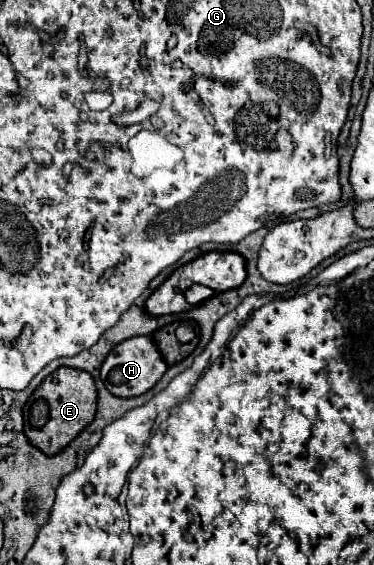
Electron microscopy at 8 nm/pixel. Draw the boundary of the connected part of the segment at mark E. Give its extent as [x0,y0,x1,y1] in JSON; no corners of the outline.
[23,368,97,456]

